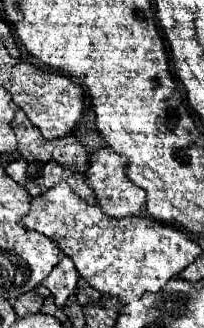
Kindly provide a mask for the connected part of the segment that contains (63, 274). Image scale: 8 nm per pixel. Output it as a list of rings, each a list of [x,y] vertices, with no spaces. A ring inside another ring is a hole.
[[[63,256],[59,264],[53,268],[53,272],[43,280],[43,286],[51,290],[51,294],[55,296],[57,308],[61,308],[67,302],[67,298],[75,294],[77,280],[79,280],[79,274],[73,266],[73,260]]]

